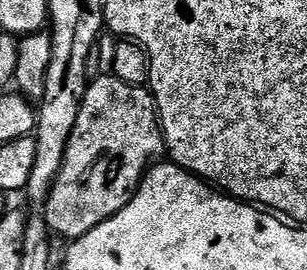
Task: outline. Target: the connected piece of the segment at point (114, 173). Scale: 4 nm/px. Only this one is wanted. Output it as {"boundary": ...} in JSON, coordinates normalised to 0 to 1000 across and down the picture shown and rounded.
{"boundary":[[[368,281],[319,285],[332,289],[303,293],[280,322],[208,607],[169,681],[163,737],[143,752],[150,826],[186,878],[215,889],[274,874],[388,793],[446,711],[482,619],[534,570],[528,474],[485,330],[404,311]]]}

